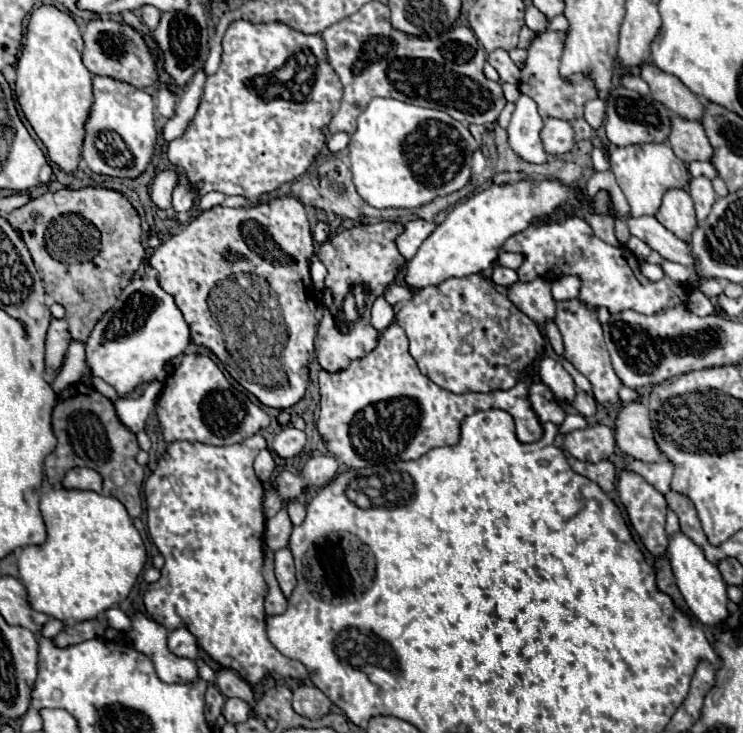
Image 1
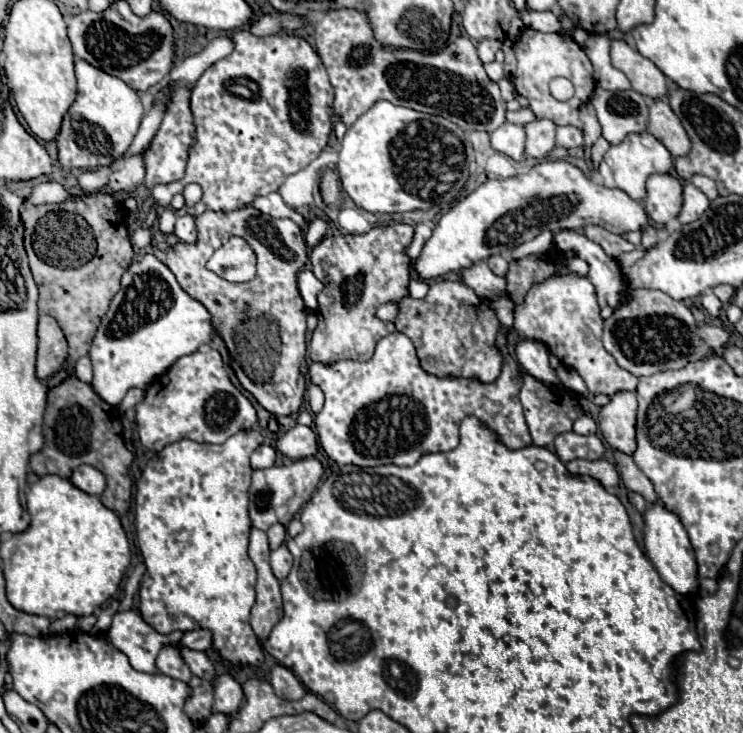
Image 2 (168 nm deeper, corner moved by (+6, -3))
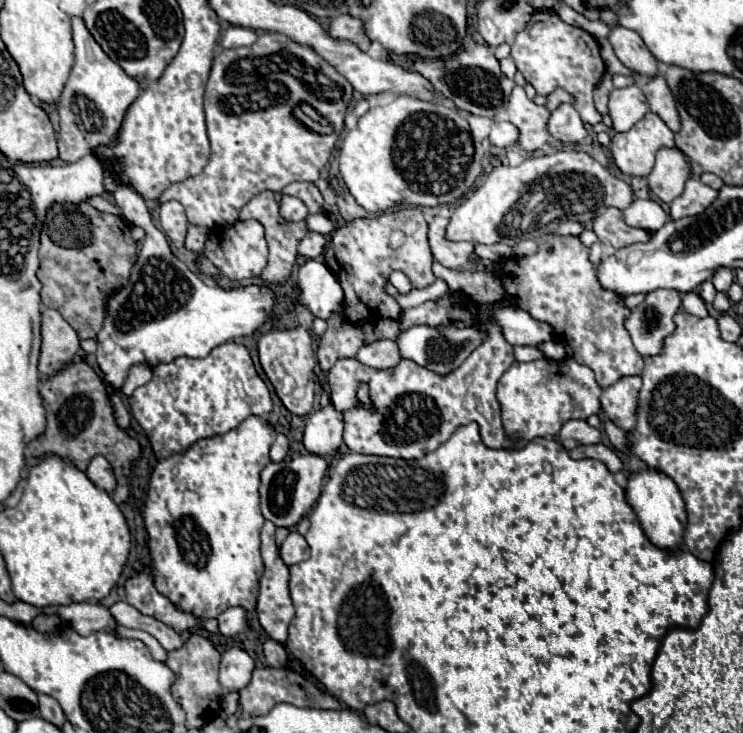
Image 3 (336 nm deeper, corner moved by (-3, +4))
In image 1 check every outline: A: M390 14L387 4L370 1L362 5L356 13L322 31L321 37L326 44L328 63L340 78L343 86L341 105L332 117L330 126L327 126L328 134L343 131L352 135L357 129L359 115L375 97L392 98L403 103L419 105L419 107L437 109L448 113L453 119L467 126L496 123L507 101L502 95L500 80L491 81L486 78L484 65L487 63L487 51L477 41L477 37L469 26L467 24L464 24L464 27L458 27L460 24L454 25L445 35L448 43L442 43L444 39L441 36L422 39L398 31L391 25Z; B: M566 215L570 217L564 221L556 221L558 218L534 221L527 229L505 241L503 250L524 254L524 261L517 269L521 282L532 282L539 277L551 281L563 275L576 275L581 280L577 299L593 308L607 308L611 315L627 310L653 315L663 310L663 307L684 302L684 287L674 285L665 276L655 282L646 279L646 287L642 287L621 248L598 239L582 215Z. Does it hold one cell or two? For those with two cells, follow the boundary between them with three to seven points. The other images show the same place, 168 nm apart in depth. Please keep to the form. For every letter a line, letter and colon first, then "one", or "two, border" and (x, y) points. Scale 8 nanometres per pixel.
A: one
B: one

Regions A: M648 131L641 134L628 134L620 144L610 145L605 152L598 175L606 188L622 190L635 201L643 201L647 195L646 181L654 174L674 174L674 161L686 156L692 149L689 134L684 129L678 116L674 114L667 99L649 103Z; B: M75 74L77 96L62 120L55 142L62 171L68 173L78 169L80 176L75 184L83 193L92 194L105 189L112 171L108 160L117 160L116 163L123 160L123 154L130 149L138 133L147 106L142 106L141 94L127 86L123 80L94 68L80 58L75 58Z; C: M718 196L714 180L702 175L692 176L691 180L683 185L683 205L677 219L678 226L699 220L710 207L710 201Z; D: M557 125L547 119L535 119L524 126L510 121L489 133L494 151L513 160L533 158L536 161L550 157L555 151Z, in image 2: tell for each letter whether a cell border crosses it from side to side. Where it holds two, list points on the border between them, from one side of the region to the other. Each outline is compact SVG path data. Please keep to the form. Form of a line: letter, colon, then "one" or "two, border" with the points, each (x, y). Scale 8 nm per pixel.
A: two, border (647, 132), (651, 133), (674, 159)
B: two, border (109, 167), (102, 166), (80, 172)
C: two, border (688, 181), (693, 183), (710, 200)
D: two, border (524, 126), (524, 155), (526, 157)

